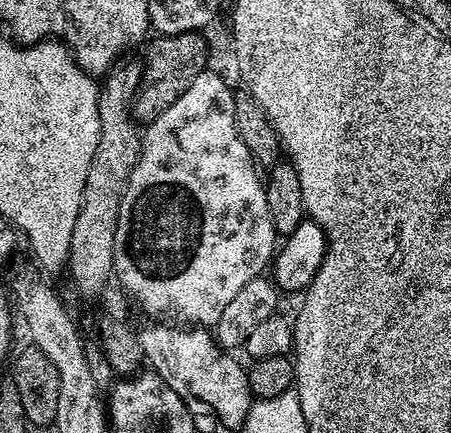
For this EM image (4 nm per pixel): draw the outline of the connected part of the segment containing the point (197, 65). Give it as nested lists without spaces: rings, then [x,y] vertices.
[[[185,32],[184,34],[172,34],[164,36],[155,35],[145,45],[146,60],[142,64],[142,77],[132,101],[132,115],[139,125],[145,126],[168,110],[176,98],[207,67],[206,39],[202,32]]]

